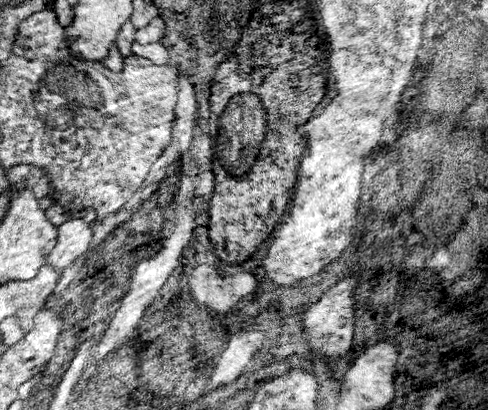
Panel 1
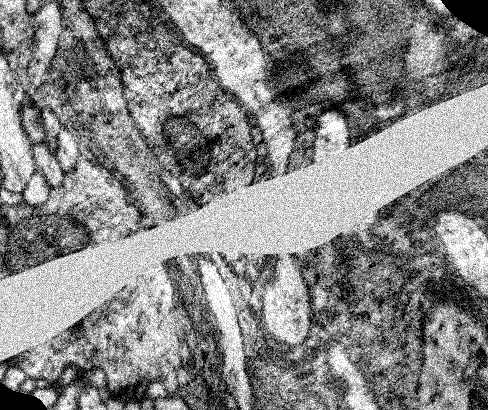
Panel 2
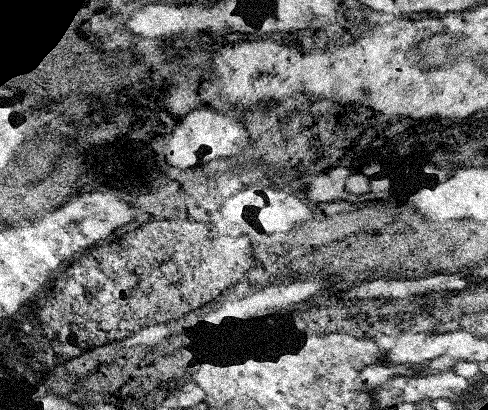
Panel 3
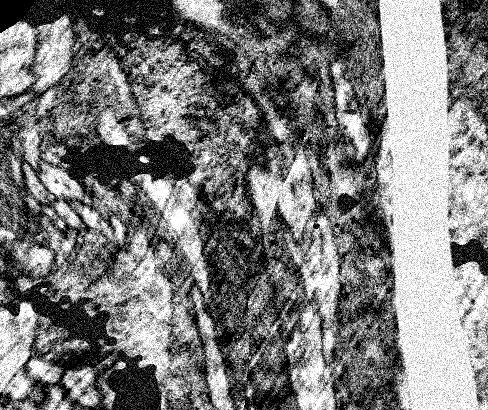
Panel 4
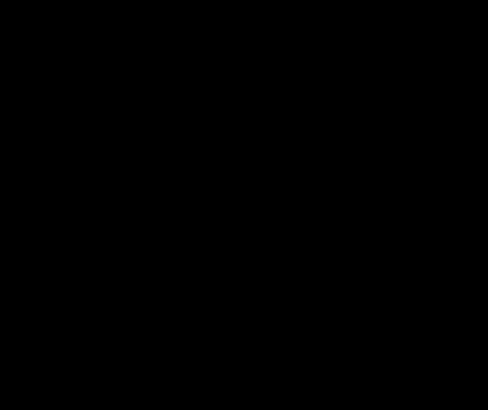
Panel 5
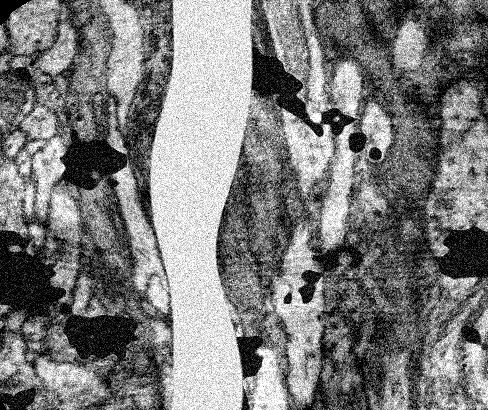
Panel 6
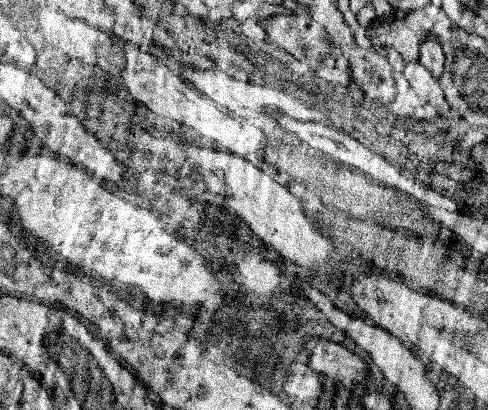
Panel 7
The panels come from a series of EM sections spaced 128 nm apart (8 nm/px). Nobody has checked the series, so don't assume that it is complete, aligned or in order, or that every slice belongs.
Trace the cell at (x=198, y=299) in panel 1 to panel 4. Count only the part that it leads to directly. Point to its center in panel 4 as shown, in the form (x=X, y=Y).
(x=293, y=192)

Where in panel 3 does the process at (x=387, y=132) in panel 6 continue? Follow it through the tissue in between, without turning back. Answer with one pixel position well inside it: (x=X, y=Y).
(x=198, y=137)

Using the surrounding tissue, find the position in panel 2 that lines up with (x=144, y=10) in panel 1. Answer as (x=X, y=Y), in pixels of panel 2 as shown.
(x=37, y=101)

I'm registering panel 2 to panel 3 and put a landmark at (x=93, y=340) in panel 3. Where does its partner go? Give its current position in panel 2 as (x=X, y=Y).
(x=111, y=45)

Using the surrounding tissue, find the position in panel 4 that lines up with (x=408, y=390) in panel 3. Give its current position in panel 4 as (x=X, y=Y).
(x=95, y=401)

